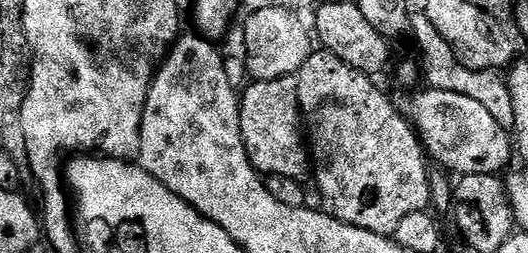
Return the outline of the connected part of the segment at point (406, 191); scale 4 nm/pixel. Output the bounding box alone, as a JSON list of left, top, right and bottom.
[297,51,432,235]

